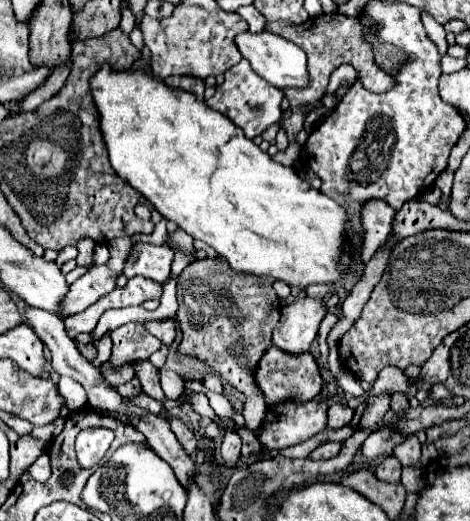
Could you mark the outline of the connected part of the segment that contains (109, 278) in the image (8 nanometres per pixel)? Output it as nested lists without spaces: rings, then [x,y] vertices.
[[[130,238],[112,240],[110,242],[110,262],[106,266],[94,266],[82,278],[78,278],[70,286],[68,294],[64,296],[64,304],[60,304],[60,312],[64,312],[64,316],[80,314],[88,306],[96,304],[98,298],[112,292],[114,278],[124,268],[128,248],[130,248]]]

